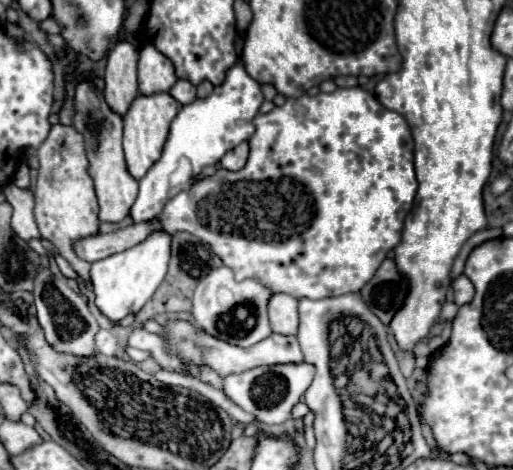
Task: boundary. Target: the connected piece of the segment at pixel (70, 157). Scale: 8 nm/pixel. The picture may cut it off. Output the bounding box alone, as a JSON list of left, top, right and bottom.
[34,124,98,282]

